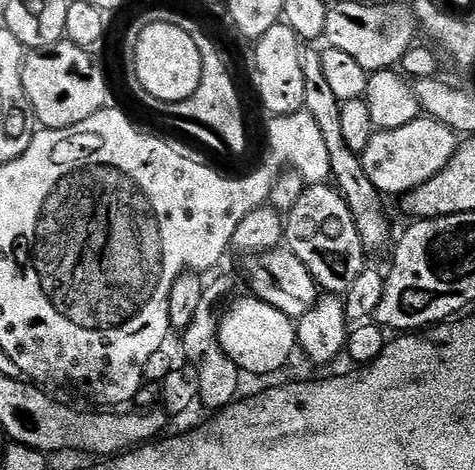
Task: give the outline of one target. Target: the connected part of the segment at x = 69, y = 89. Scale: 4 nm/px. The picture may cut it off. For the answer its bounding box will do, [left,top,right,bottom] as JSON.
[21,38,108,128]

